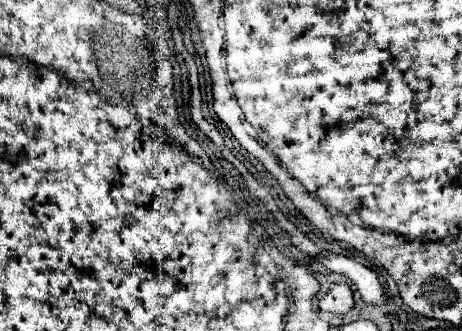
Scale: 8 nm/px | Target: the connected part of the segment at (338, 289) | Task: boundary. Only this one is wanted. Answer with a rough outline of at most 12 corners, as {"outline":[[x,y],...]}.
{"outline":[[335,284],[319,302],[323,312],[345,314],[355,306],[347,284]]}

